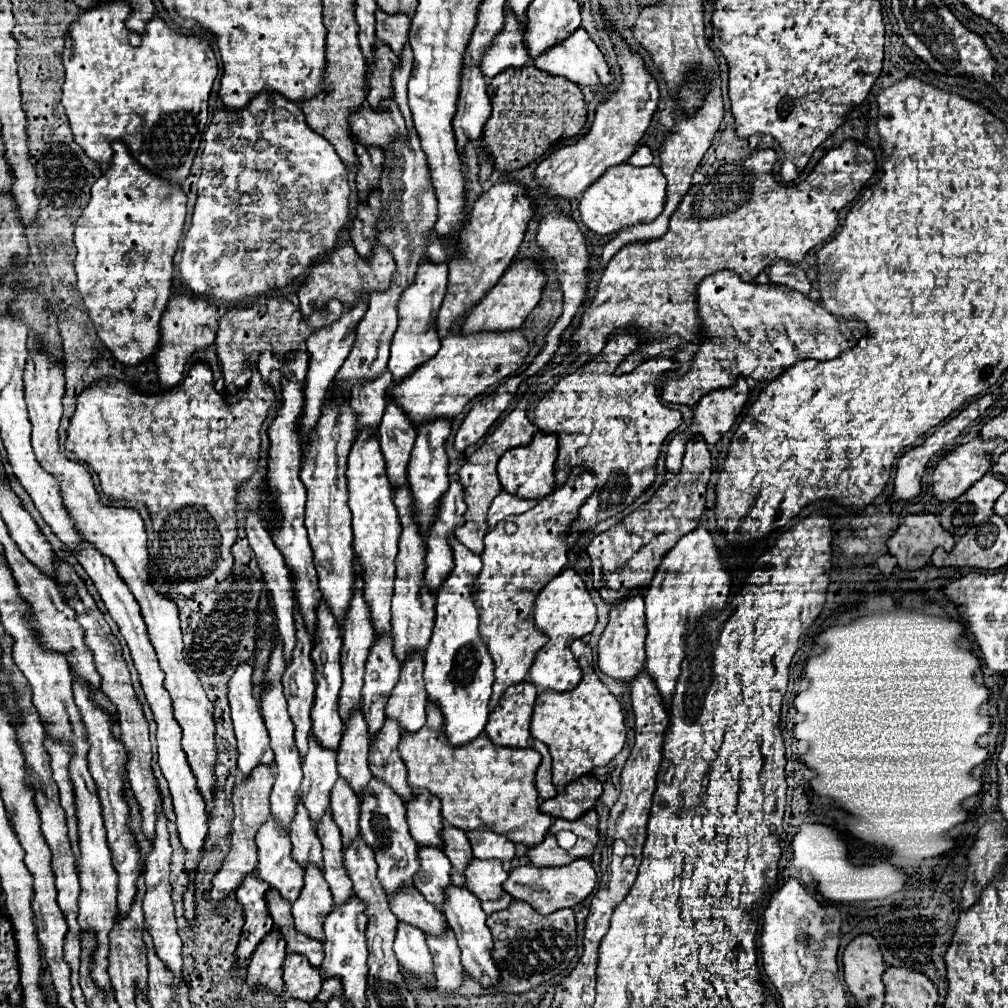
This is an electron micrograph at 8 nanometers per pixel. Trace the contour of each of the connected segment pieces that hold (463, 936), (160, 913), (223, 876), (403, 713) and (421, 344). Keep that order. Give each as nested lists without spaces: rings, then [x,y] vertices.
[[[449,884],[447,886],[447,902],[443,902],[443,914],[447,916],[447,924],[449,928],[455,932],[457,936],[457,942],[459,942],[459,948],[461,948],[461,964],[465,968],[465,972],[481,982],[483,986],[491,986],[491,984],[497,984],[499,980],[499,968],[495,964],[495,960],[491,958],[491,946],[493,946],[493,938],[491,938],[491,932],[485,924],[485,918],[487,914],[483,912],[479,900],[475,894],[471,894],[465,886],[455,886],[455,884]]]
[[[161,804],[157,808],[157,824],[155,824],[155,838],[153,838],[153,850],[145,858],[145,898],[143,898],[143,912],[145,922],[149,926],[149,932],[153,936],[155,952],[165,962],[165,966],[175,974],[181,976],[181,938],[177,934],[175,914],[173,914],[173,900],[171,900],[171,884],[169,884],[169,860],[171,860],[171,846],[169,846],[169,832],[165,826],[165,814],[161,810]]]
[[[259,766],[255,768],[255,772],[251,772],[251,776],[247,776],[247,780],[241,780],[235,784],[233,788],[233,804],[235,804],[235,820],[231,824],[233,832],[231,832],[231,850],[221,866],[221,870],[215,874],[213,878],[213,888],[211,888],[211,898],[215,902],[223,900],[227,894],[231,894],[235,888],[239,888],[241,880],[255,872],[257,868],[257,846],[255,846],[255,834],[259,830],[259,826],[271,816],[269,810],[269,794],[273,788],[273,768],[271,766]]]
[[[423,652],[407,656],[401,666],[401,678],[391,690],[385,714],[395,718],[403,730],[419,730],[425,724],[427,692],[423,688]]]
[[[423,258],[417,268],[413,284],[399,298],[399,326],[391,342],[391,358],[389,358],[393,384],[395,380],[403,380],[403,376],[415,372],[419,364],[431,360],[441,348],[441,338],[437,334],[437,312],[441,308],[447,290],[447,274],[449,274],[447,262],[437,264],[431,258]]]

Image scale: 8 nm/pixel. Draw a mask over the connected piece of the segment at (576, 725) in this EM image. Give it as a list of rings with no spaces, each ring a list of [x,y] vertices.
[[[575,640],[571,650],[583,668],[583,680],[571,692],[541,692],[535,702],[531,734],[549,746],[553,756],[553,784],[563,788],[565,784],[585,776],[595,766],[611,762],[625,744],[625,722],[617,698],[601,684],[593,670],[591,646],[583,640]]]

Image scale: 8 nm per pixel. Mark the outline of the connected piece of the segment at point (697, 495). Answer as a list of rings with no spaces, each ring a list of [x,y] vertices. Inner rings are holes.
[[[701,436],[689,440],[685,462],[689,462],[689,466],[685,466],[677,474],[679,486],[663,484],[647,504],[643,504],[639,510],[631,512],[625,520],[621,520],[603,534],[597,534],[591,540],[587,554],[591,556],[593,568],[601,570],[605,588],[611,590],[649,588],[655,576],[655,568],[659,568],[659,560],[663,560],[663,556],[671,550],[671,546],[677,544],[681,536],[693,532],[699,526],[699,520],[705,510],[705,490],[711,476],[711,456]]]

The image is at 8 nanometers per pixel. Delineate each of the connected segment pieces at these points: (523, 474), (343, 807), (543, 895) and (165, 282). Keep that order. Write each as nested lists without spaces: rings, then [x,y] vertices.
[[[537,432],[531,444],[511,448],[499,460],[499,480],[503,490],[519,498],[543,498],[555,488],[555,460],[557,460],[557,434]]]
[[[339,778],[335,788],[331,788],[331,812],[341,830],[343,846],[347,848],[359,834],[359,798],[343,778]]]
[[[579,858],[579,860],[573,860],[573,864],[559,866],[559,868],[537,868],[533,864],[517,866],[509,872],[509,878],[503,882],[503,890],[507,890],[507,894],[511,894],[515,900],[523,900],[531,904],[539,914],[551,914],[561,908],[573,908],[581,900],[585,900],[593,892],[595,880],[597,880],[597,874],[591,862],[585,858]]]
[[[115,140],[113,150],[115,154],[109,162],[109,168],[93,184],[91,200],[85,206],[75,228],[75,270],[79,278],[77,290],[85,300],[89,316],[103,344],[107,344],[107,348],[119,362],[137,366],[139,362],[155,354],[159,344],[159,320],[171,298],[173,256],[177,252],[187,216],[187,194],[183,192],[181,184],[169,184],[167,180],[159,180],[159,176],[151,176],[151,172],[147,172],[147,168],[143,168],[131,156],[121,140]]]

